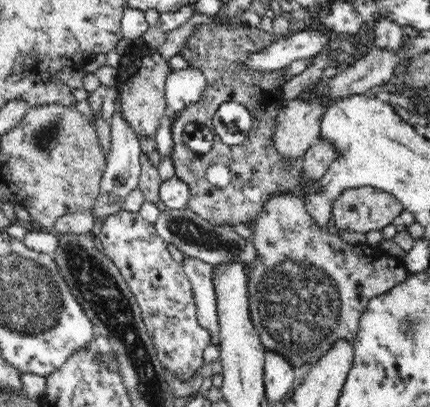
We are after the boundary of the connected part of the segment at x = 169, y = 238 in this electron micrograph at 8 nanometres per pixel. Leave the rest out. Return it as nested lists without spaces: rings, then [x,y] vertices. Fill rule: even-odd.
[[[161,207],[161,210],[160,217],[154,223],[156,231],[167,244],[176,245],[183,255],[213,266],[220,265],[220,263],[234,263],[234,261],[249,265],[257,258],[255,245],[238,235],[233,226],[212,225],[188,207],[171,210]]]

